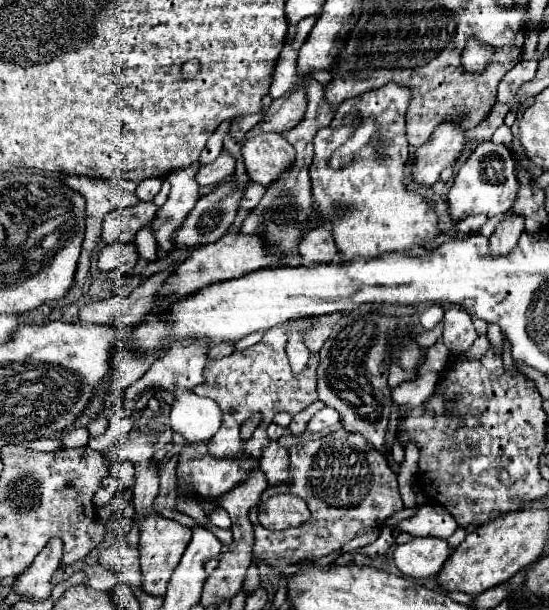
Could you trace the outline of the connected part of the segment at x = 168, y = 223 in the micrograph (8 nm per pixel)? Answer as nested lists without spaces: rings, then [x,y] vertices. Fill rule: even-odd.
[[[191,163],[183,169],[175,169],[167,173],[167,181],[171,183],[171,193],[163,207],[157,209],[155,217],[151,219],[149,227],[157,239],[157,243],[171,251],[171,235],[179,223],[187,217],[191,207],[195,207],[199,199],[199,185],[195,183],[195,171],[199,169],[199,163]]]

